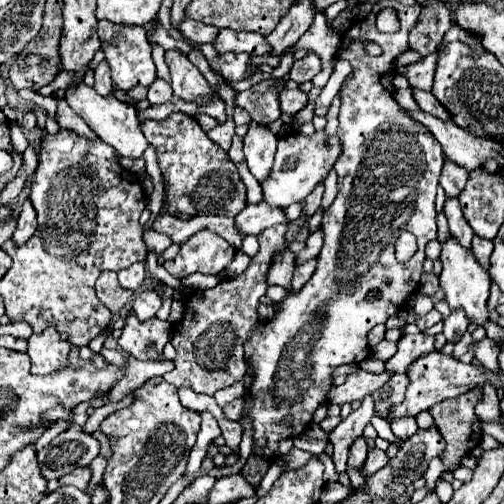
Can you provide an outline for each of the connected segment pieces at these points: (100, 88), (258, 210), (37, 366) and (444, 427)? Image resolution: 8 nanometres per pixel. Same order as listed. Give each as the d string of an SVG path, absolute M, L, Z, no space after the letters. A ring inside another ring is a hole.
M103 60L97 68L95 68L95 86L93 86L97 92L111 92L113 90L113 82L111 82L111 72L109 72L109 66L107 62Z
M265 202L247 204L247 208L235 216L235 226L243 236L249 236L249 234L257 236L265 228L271 228L271 226L275 226L279 222L287 222L283 210L273 208L273 206L265 204Z
M49 326L41 334L33 334L27 350L31 356L31 374L51 374L67 366L69 350L71 344L61 338L55 326Z
M479 386L479 388L475 388L475 390L469 390L467 394L461 394L459 398L443 400L443 402L431 406L431 410L429 410L429 412L433 414L435 426L439 428L439 432L443 434L443 438L445 438L445 442L447 442L445 452L439 456L441 462L445 464L447 472L453 472L455 468L459 468L459 466L461 466L461 460L463 460L465 456L469 456L471 450L473 450L475 446L479 446L479 442L481 442L481 422L479 422L479 418L477 418L477 414L475 414L475 406L479 404L481 398L483 398L483 390L481 390L481 386Z

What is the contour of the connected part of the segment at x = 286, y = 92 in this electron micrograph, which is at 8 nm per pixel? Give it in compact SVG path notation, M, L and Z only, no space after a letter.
M283 88L279 92L279 104L281 104L281 112L293 116L293 114L297 114L307 104L307 94L301 92L299 88L295 88L295 90Z

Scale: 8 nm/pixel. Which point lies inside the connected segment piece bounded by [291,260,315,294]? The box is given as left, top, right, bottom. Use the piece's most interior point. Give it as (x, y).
(303, 273)

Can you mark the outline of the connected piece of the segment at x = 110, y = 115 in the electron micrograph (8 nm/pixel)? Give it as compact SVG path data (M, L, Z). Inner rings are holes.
M79 82L79 86L69 86L65 92L65 100L67 104L89 124L89 128L109 146L113 146L121 156L129 156L129 158L141 158L143 152L147 150L149 142L143 136L141 128L139 128L139 120L137 120L137 110L131 104L125 104L121 100L117 100L113 94L109 96L99 96L91 86L87 86L85 82Z

